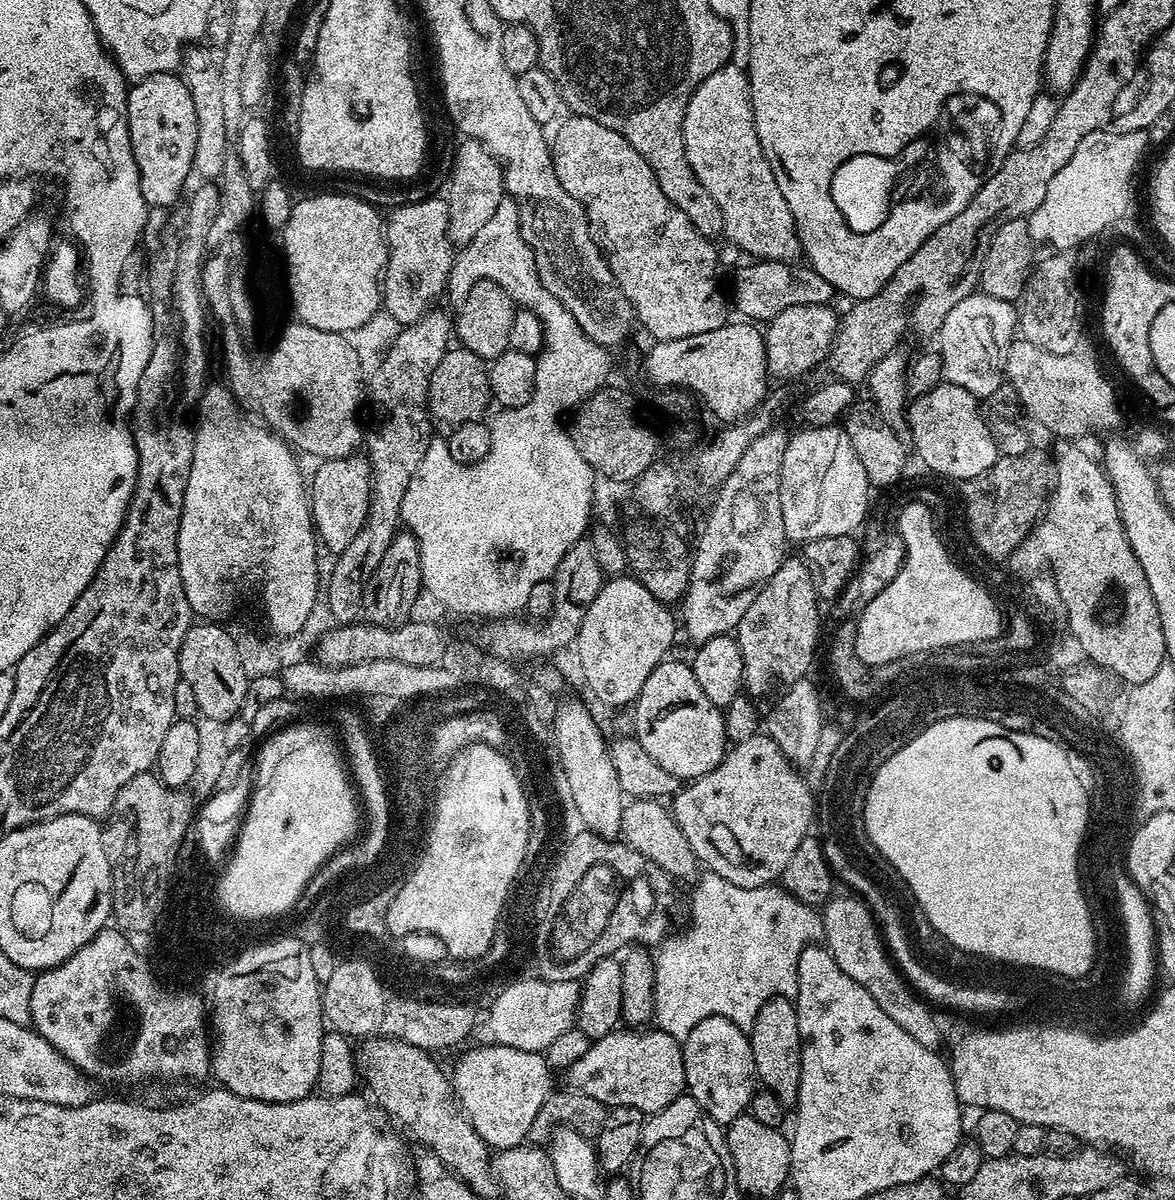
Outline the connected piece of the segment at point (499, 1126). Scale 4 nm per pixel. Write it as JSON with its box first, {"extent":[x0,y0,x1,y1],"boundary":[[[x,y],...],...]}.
{"extent":[454,1043,554,1149],"boundary":[[[477,1043],[475,1047],[461,1054],[460,1061],[456,1064],[456,1076],[454,1072],[456,1098],[464,1115],[487,1142],[489,1149],[513,1148],[525,1143],[530,1126],[534,1126],[534,1118],[538,1118],[545,1102],[554,1091],[554,1072],[548,1067],[547,1055],[544,1052],[527,1052],[502,1044]]]}

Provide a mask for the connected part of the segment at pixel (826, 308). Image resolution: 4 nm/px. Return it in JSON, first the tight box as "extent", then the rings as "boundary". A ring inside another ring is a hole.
{"extent":[764,304,838,380],"boundary":[[[806,304],[786,306],[773,320],[767,321],[764,332],[766,362],[773,377],[796,380],[816,367],[823,365],[832,351],[832,341],[836,339],[838,312],[828,304]]]}

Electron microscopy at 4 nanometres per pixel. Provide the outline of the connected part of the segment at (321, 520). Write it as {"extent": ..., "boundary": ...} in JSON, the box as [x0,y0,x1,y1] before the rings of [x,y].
{"extent":[310,454,372,554],"boundary":[[[360,454],[322,460],[315,466],[316,473],[310,476],[312,523],[319,543],[338,554],[350,546],[358,530],[362,530],[362,522],[366,522],[372,489],[372,467]]]}

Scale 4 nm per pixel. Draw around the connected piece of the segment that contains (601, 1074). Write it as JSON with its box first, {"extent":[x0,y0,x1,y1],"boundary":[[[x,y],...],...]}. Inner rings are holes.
{"extent":[566,1030,686,1112],"boundary":[[[617,1030],[601,1040],[589,1043],[586,1054],[566,1070],[573,1089],[598,1098],[605,1108],[630,1106],[639,1112],[660,1112],[670,1102],[685,1095],[686,1066],[684,1049],[677,1037],[669,1032],[651,1030]]]}

